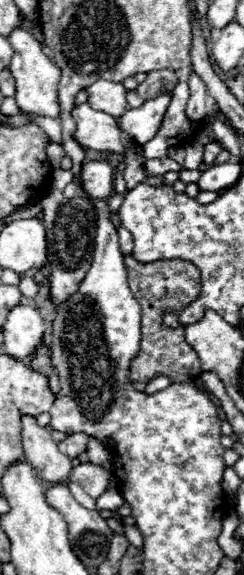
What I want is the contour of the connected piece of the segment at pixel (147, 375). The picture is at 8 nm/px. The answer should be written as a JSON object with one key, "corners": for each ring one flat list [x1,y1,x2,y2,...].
{"corners":[[132,256,124,258,128,268,128,282,132,294,142,306,142,342,140,354,132,360,130,376,134,382,148,382,156,376,170,376,174,382,192,382,200,376,200,358,194,348,186,342,184,326,168,328,162,324,166,310,180,314,188,304,200,296,202,280,200,270,188,260,156,260,150,264,138,262]]}

